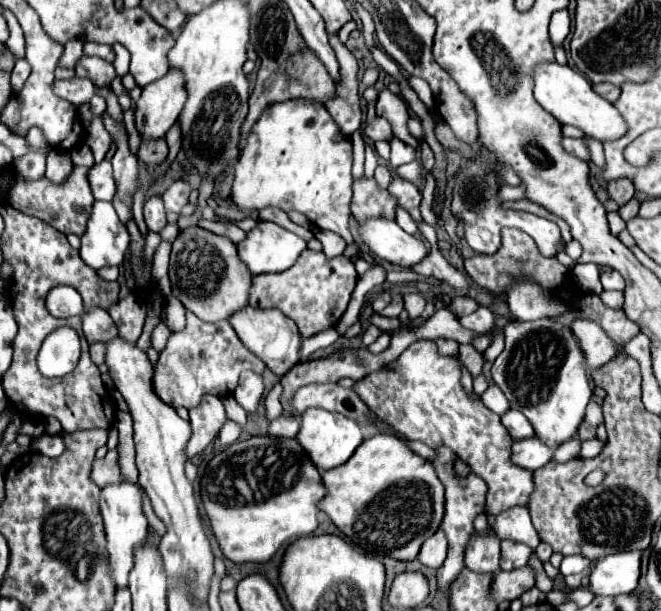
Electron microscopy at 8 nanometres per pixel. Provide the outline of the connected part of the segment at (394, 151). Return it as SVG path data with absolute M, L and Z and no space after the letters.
M397 137L391 141L391 161L389 163L393 169L397 169L399 165L405 165L405 163L411 163L415 159L417 159L417 151L411 145L399 141Z

